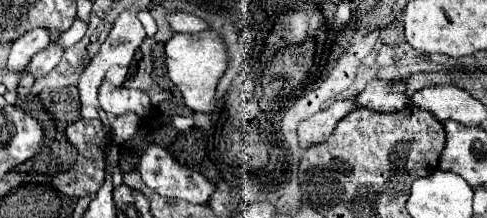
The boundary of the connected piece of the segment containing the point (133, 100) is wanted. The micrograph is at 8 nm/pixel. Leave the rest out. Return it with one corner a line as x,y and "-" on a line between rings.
103,82
99,88
99,106
107,112
109,118
115,118
123,112
137,112
139,116
147,116
151,112
151,104
145,92
113,86
111,82

